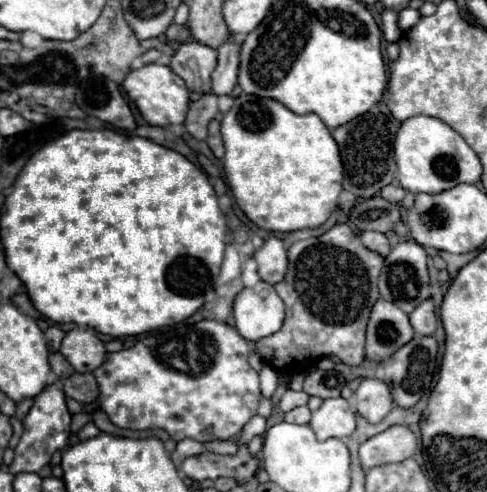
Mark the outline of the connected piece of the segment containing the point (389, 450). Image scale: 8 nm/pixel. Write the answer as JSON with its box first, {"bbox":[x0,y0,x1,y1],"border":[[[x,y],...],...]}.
{"bbox":[359,426,417,470],"border":[[[391,426],[359,446],[359,460],[363,470],[367,470],[379,464],[395,464],[413,458],[415,448],[417,440],[407,426]]]}

